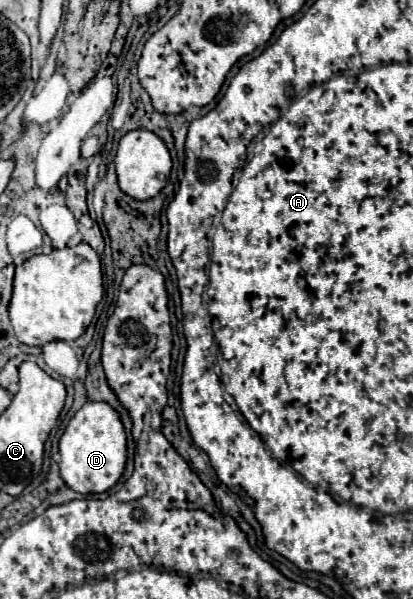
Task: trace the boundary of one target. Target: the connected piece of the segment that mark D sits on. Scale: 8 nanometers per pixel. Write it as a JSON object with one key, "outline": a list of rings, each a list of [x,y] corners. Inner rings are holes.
{"outline":[[[87,402],[83,408],[69,420],[61,440],[61,478],[65,484],[81,494],[101,494],[113,488],[127,462],[127,436],[119,412],[107,402]]]}

